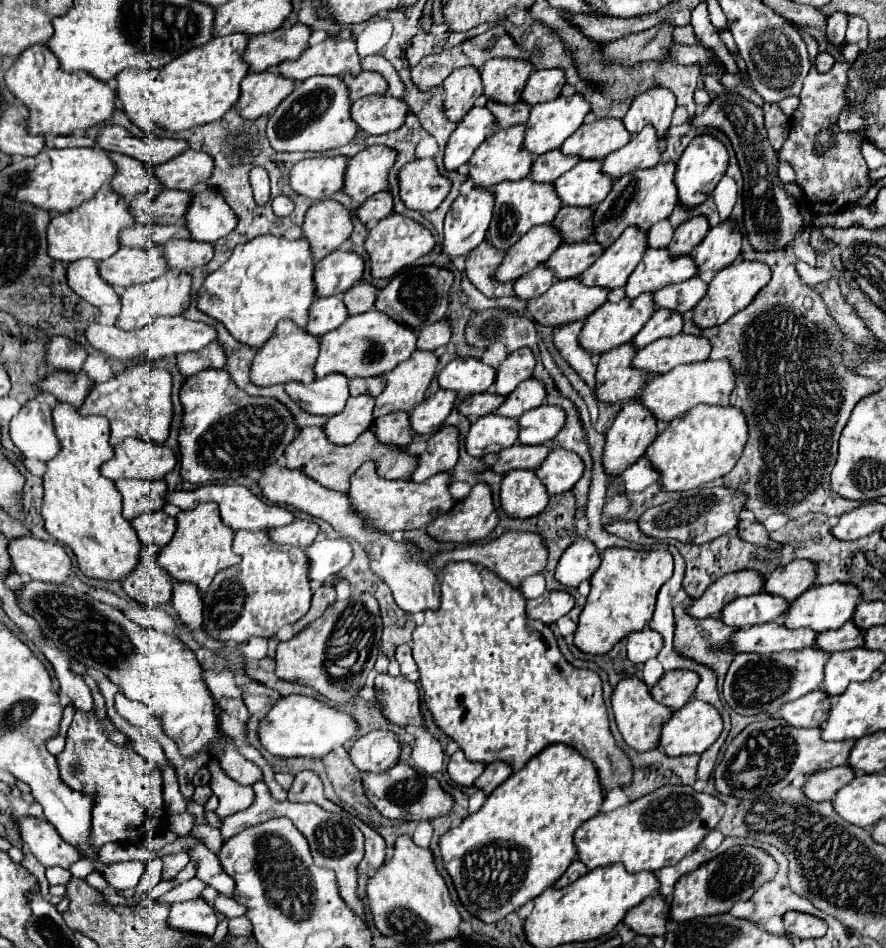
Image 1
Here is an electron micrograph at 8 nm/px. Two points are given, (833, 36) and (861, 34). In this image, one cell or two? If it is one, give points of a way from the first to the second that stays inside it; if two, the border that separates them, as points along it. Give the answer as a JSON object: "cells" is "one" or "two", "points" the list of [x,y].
{"cells":"two","points":[[846,42],[846,31],[848,28],[848,19],[850,18],[850,15]]}

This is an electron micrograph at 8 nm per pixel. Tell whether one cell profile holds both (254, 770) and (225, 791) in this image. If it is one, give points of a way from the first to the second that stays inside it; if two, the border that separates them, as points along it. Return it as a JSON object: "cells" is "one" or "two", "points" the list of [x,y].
{"cells":"two","points":[[217,758],[227,776],[236,780],[236,783],[252,786]]}

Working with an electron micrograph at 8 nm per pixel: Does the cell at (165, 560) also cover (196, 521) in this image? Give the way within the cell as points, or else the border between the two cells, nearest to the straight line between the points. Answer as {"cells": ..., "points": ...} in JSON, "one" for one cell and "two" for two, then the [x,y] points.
{"cells":"one","points":[[183,543]]}

